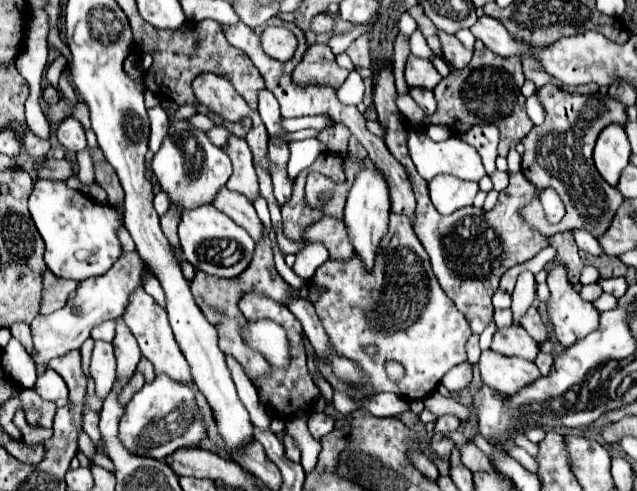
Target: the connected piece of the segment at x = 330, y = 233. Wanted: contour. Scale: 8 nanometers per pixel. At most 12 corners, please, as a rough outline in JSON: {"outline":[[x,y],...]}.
{"outline":[[324,216],[312,224],[306,240],[326,244],[330,258],[350,258],[344,220]]}

